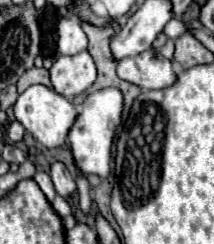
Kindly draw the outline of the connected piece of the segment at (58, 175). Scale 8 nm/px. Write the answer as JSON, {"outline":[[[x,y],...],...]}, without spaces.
{"outline":[[[54,161],[50,165],[50,177],[52,177],[52,183],[56,187],[56,193],[62,195],[62,197],[70,197],[76,193],[76,183],[74,183],[74,177],[70,175],[70,171],[66,169],[64,163],[60,161]]]}

